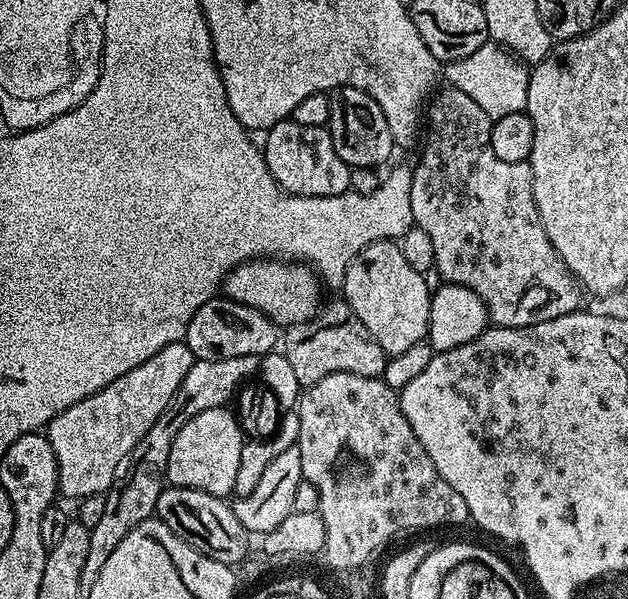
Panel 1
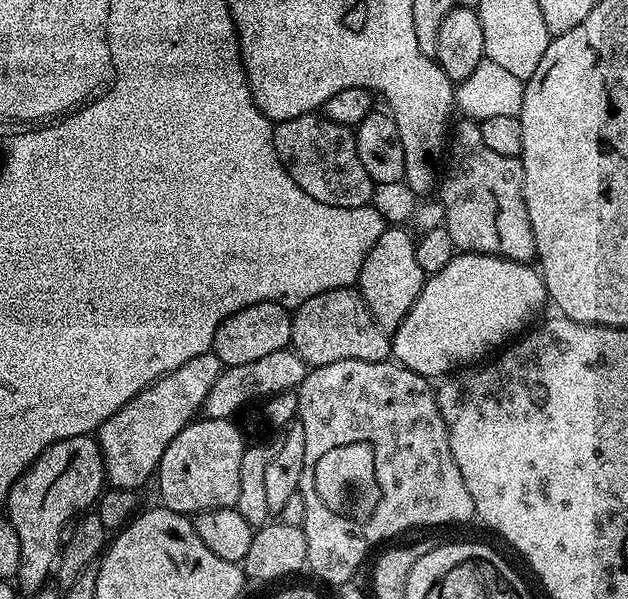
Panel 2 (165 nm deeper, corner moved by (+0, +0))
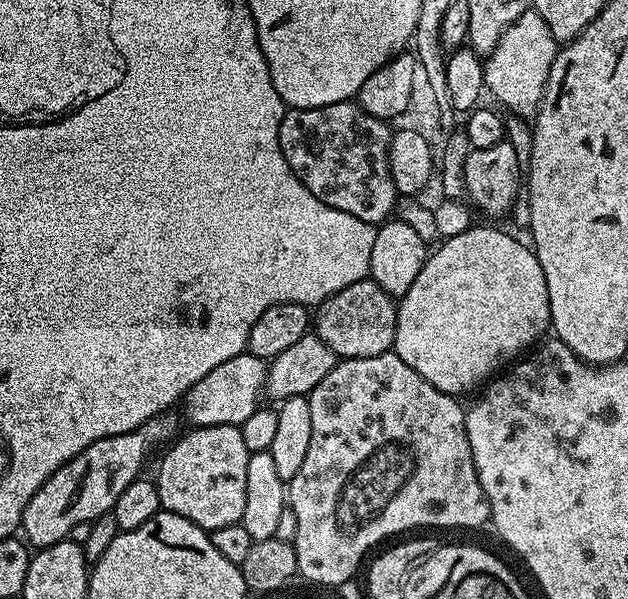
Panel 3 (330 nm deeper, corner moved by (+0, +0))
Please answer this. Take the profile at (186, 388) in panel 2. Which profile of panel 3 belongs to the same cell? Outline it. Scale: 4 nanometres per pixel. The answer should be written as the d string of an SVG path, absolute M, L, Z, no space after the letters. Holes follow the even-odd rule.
M245 350L230 362L222 362L215 370L210 370L202 382L194 382L190 386L188 395L183 397L183 407L188 407L189 425L197 428L206 426L239 426L254 414L254 410L261 407L268 383L268 364L262 358L258 358L253 352Z

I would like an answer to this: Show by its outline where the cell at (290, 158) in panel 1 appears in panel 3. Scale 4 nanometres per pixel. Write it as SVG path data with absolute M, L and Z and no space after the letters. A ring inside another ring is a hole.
M343 100L337 104L317 108L288 108L280 127L280 149L290 170L294 170L294 174L304 183L306 190L310 190L310 194L314 194L314 198L326 202L326 206L334 206L334 210L346 210L346 214L354 214L354 218L362 218L362 222L379 226L389 219L398 207L398 193L394 186L394 178L390 178L390 166L388 165L388 143L392 141L392 133L393 129L385 121L366 114L366 110L362 110L359 104Z

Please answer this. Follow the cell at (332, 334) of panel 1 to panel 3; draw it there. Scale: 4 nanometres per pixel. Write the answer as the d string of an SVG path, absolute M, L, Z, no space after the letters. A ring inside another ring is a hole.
M371 278L354 282L346 290L338 290L314 312L314 332L321 336L338 358L374 358L393 351L396 343L397 301Z

